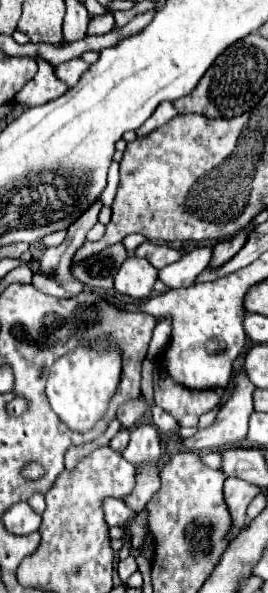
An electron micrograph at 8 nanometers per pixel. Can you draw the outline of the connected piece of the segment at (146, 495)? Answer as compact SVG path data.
M146 468L146 472L138 472L138 484L134 488L134 492L124 500L128 508L142 512L144 506L148 504L148 500L152 498L152 494L158 492L160 488L160 478L158 478L158 468Z

